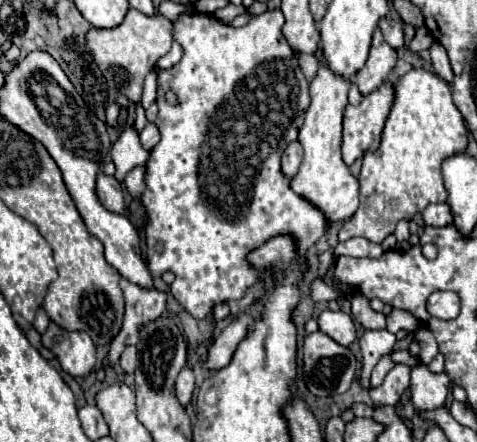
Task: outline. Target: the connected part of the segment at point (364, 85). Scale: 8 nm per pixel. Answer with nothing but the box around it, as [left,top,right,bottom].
[355,28,397,94]

